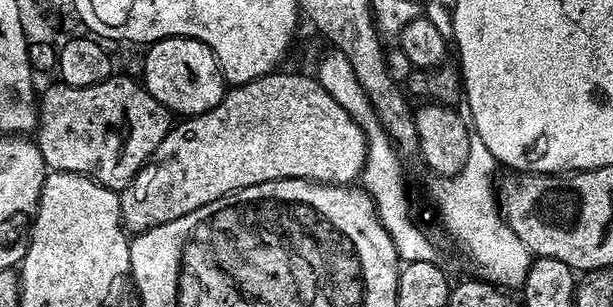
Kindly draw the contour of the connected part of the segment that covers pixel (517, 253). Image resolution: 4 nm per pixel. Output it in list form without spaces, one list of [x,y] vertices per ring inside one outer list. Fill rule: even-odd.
[[[470,135],[469,153],[463,170],[457,176],[434,179],[433,200],[437,203],[442,226],[449,231],[450,238],[469,255],[470,262],[481,271],[480,277],[502,290],[517,290],[525,283],[529,273],[531,253],[527,246],[523,246],[523,242],[519,242],[519,234],[511,230],[501,215],[499,192],[495,187],[497,171],[498,162],[491,150],[483,146],[483,138]]]

